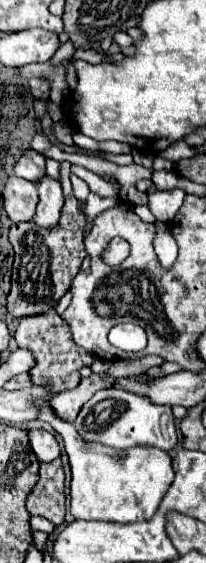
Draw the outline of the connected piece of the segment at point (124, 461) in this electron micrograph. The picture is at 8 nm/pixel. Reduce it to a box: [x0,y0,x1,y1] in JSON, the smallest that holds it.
[34,401,174,523]

